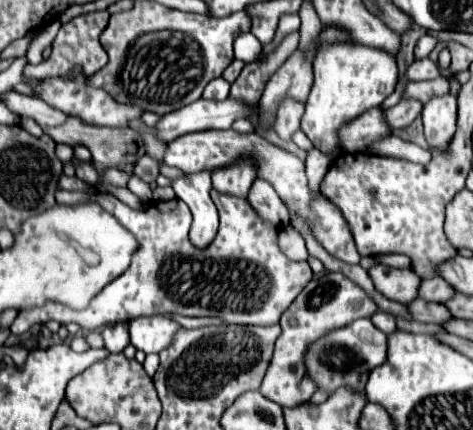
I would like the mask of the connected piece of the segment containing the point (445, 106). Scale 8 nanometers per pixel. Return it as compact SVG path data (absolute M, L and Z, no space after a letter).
M449 93L445 97L435 97L423 107L423 129L429 149L445 153L457 129L457 101Z

